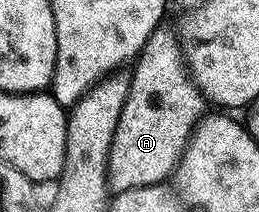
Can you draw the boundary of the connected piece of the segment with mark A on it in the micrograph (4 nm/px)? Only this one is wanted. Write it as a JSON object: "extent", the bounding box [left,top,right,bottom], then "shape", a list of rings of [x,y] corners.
{"extent":[108,24,206,194],"shape":[[[168,24],[157,26],[140,50],[138,62],[144,66],[131,71],[132,87],[128,89],[128,99],[122,108],[120,123],[108,153],[108,189],[118,194],[130,188],[159,186],[171,179],[196,125],[206,113],[206,99],[193,82],[188,67],[184,65],[184,52],[180,49],[180,39],[173,27],[171,30]]]}

